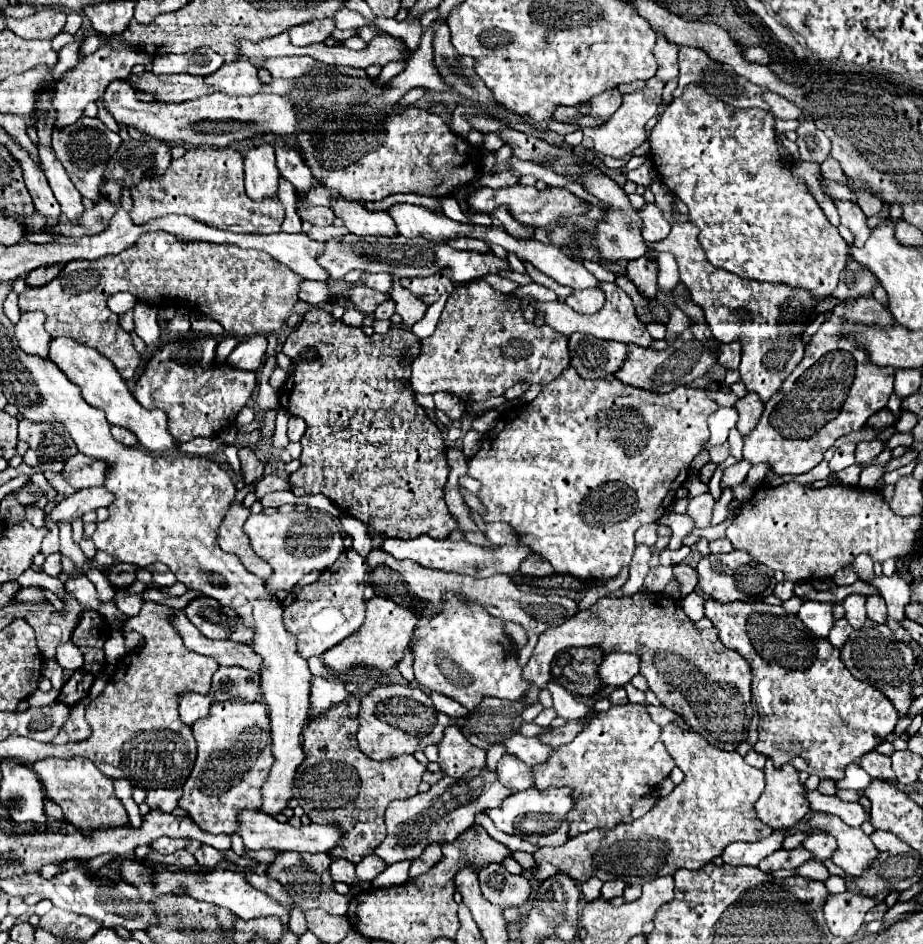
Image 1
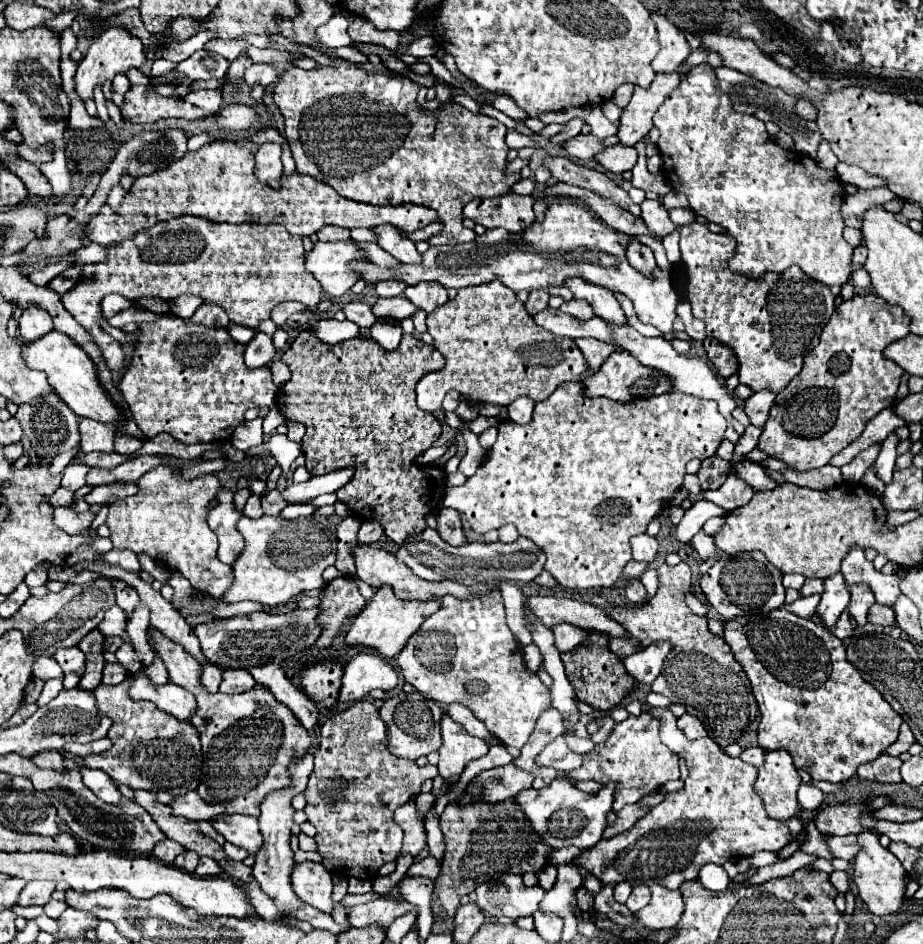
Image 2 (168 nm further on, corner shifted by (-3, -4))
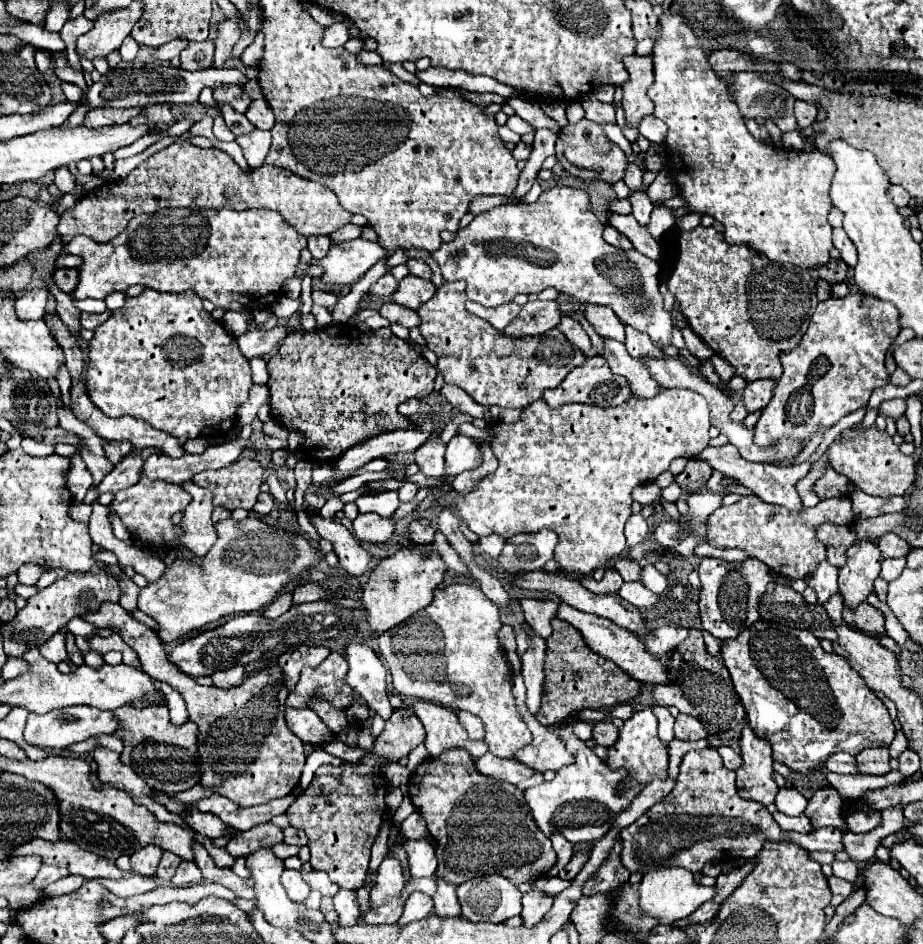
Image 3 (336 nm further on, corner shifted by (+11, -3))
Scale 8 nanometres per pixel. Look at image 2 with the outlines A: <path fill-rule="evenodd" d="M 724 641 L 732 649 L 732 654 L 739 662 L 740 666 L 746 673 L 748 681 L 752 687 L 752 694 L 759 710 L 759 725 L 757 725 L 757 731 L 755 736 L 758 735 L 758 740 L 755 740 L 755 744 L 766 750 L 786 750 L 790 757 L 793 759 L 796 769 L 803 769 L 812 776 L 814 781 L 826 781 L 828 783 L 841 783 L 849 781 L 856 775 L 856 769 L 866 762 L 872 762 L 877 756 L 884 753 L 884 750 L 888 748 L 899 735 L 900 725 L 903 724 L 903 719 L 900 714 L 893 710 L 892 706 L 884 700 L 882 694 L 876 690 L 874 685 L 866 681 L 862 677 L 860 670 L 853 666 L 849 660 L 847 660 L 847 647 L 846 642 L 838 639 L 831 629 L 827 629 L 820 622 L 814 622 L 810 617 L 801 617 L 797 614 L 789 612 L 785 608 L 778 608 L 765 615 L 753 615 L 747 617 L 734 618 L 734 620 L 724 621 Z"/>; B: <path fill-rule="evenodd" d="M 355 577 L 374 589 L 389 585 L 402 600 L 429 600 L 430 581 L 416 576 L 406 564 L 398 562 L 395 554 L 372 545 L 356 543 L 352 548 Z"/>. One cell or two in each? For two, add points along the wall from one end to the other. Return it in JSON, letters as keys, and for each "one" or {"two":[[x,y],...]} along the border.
{"A":"one","B":"one"}

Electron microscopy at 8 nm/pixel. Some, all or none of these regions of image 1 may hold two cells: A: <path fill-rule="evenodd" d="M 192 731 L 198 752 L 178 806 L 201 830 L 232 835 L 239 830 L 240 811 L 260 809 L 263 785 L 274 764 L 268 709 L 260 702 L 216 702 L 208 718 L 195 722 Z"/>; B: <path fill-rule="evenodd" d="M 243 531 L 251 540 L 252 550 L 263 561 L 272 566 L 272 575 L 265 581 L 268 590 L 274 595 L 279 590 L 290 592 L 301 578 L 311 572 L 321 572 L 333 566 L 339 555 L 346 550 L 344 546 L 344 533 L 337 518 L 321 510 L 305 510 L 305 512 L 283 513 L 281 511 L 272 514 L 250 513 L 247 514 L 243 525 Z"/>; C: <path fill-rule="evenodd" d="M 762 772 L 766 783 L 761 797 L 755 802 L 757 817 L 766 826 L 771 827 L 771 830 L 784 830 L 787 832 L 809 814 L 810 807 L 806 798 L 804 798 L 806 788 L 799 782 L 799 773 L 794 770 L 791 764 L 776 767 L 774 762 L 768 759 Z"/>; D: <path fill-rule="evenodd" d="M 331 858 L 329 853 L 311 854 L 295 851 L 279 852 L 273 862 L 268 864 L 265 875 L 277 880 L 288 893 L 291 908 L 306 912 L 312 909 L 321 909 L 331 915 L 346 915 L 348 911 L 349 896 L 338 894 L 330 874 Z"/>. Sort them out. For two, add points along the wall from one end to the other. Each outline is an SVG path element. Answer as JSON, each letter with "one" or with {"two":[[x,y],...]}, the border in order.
{"A":"one","B":"one","C":"one","D":"one"}

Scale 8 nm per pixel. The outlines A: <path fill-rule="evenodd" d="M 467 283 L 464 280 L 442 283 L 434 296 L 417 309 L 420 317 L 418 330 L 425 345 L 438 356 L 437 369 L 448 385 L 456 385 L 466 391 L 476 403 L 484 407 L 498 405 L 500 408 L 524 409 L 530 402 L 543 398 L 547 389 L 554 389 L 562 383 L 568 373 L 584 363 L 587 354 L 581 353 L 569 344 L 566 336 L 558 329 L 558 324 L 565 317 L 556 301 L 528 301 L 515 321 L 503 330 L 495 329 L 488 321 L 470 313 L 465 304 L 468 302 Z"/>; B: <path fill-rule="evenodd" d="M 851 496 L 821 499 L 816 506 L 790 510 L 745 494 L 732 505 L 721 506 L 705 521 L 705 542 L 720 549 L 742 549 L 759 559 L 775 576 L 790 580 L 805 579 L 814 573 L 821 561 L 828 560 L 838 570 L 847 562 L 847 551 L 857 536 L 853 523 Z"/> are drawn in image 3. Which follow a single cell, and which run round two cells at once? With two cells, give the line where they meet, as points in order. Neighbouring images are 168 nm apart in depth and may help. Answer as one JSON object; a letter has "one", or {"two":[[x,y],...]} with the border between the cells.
{"A":{"two":[[557,328],[550,328],[539,334],[521,336],[509,336],[502,330]]},"B":{"two":[[852,526],[827,522],[815,531],[815,536],[825,546],[827,559]]}}

